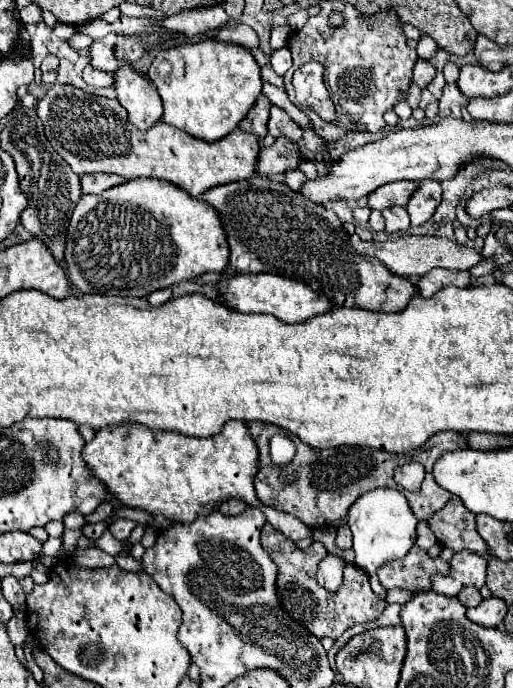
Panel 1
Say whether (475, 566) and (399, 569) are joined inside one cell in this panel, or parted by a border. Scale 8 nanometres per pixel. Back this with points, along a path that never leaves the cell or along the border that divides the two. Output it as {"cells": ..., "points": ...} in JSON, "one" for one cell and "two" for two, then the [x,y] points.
{"cells":"two","points":[[431,591],[431,583],[433,577],[435,577],[435,575],[437,574],[446,575],[449,572],[449,562]]}

